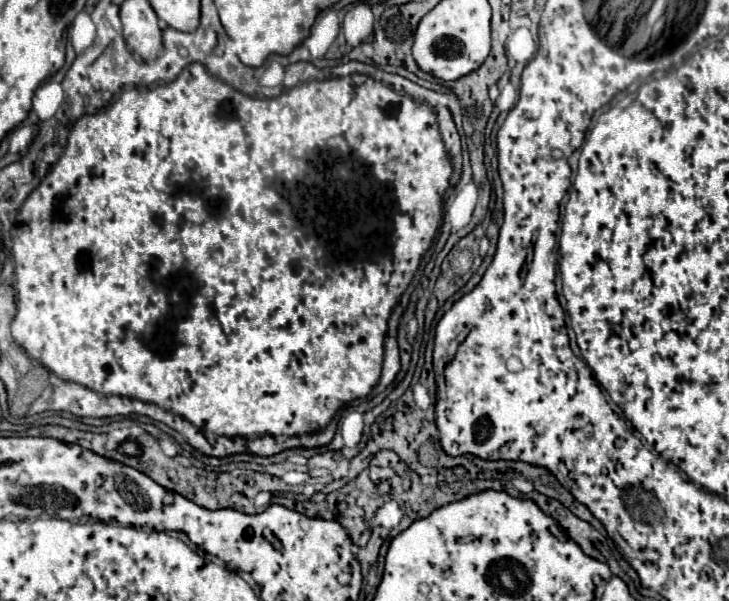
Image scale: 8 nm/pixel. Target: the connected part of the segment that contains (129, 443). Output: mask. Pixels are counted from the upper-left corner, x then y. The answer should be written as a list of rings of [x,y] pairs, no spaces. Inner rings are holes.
[[[125,440],[125,442],[121,442],[121,444],[119,444],[119,450],[121,450],[125,456],[135,456],[135,458],[139,458],[139,456],[143,454],[141,446],[139,446],[135,440]]]

